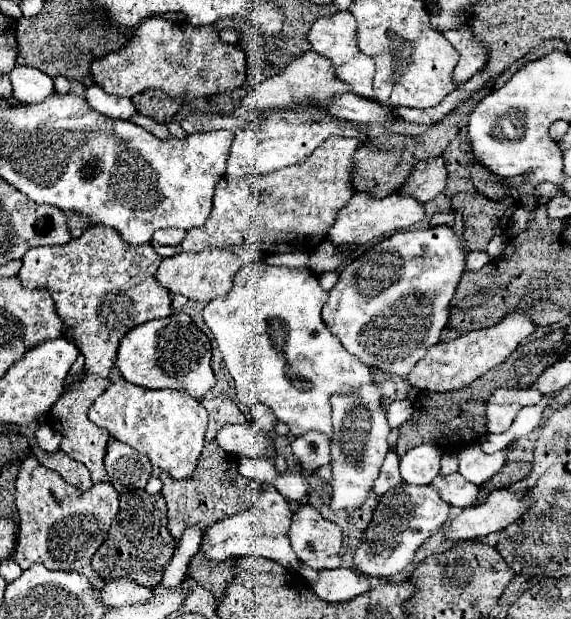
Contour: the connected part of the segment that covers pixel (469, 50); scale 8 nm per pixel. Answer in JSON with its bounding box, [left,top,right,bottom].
[441,17,487,83]

